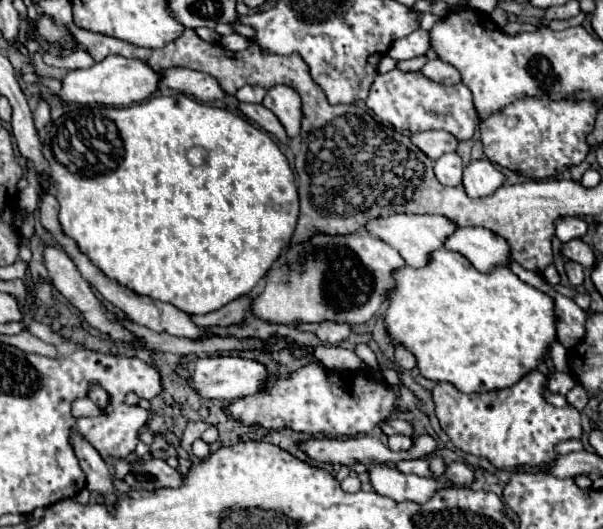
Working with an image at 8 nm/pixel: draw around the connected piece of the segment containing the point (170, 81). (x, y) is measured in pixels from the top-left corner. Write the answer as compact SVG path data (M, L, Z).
M161 70L159 72L159 90L179 90L187 96L193 96L201 102L223 98L225 92L215 78L195 70Z

